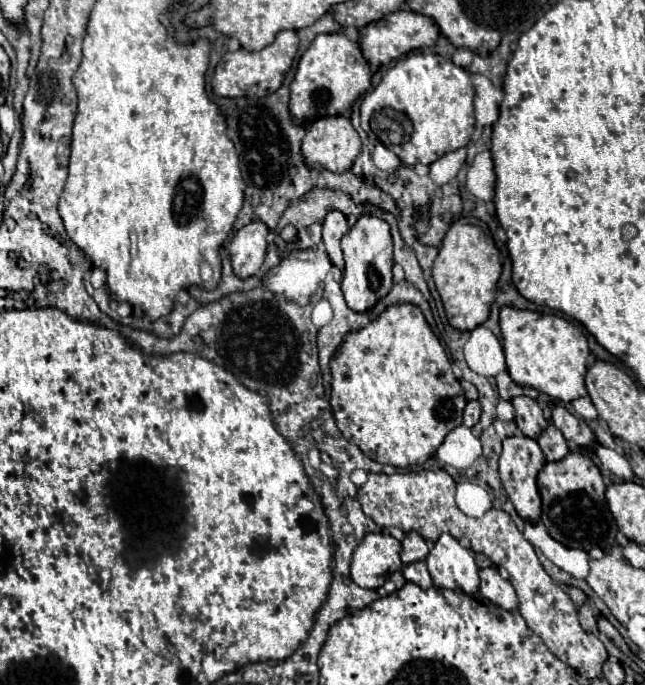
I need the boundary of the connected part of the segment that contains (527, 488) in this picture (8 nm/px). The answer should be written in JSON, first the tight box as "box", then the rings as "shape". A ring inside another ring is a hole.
{"box":[499,435,545,523],"shape":[[[513,435],[503,441],[503,453],[499,457],[501,483],[523,521],[533,523],[533,521],[539,521],[539,517],[541,517],[541,495],[537,489],[537,473],[543,469],[543,465],[545,465],[545,455],[535,439],[529,439],[523,435]]]}

